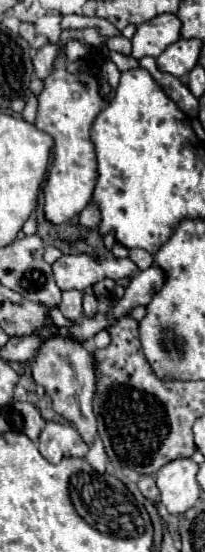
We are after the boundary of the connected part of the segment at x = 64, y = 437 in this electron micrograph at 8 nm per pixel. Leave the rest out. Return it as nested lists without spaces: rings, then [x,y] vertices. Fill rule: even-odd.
[[[47,422],[39,436],[39,452],[53,464],[65,456],[85,456],[89,446],[83,442],[81,434],[67,424]]]

